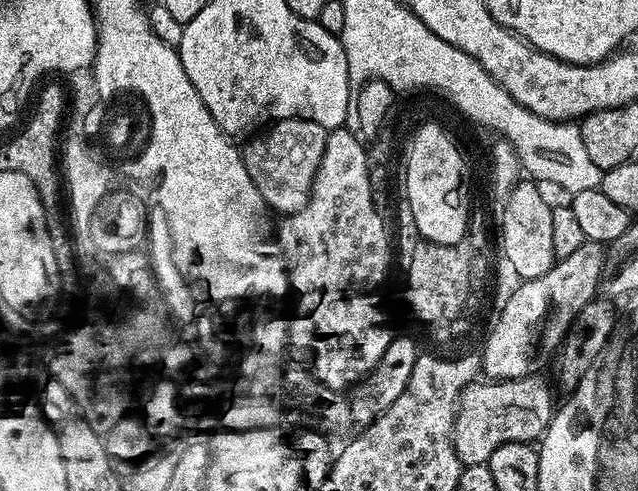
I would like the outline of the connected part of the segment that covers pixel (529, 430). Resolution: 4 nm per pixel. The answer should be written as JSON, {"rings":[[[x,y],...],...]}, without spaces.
{"rings":[[[531,374],[505,382],[477,380],[465,387],[456,404],[452,433],[461,467],[486,464],[494,456],[494,448],[507,442],[532,444],[543,438],[558,409],[558,402],[552,399],[553,383],[549,382],[540,374]]]}

